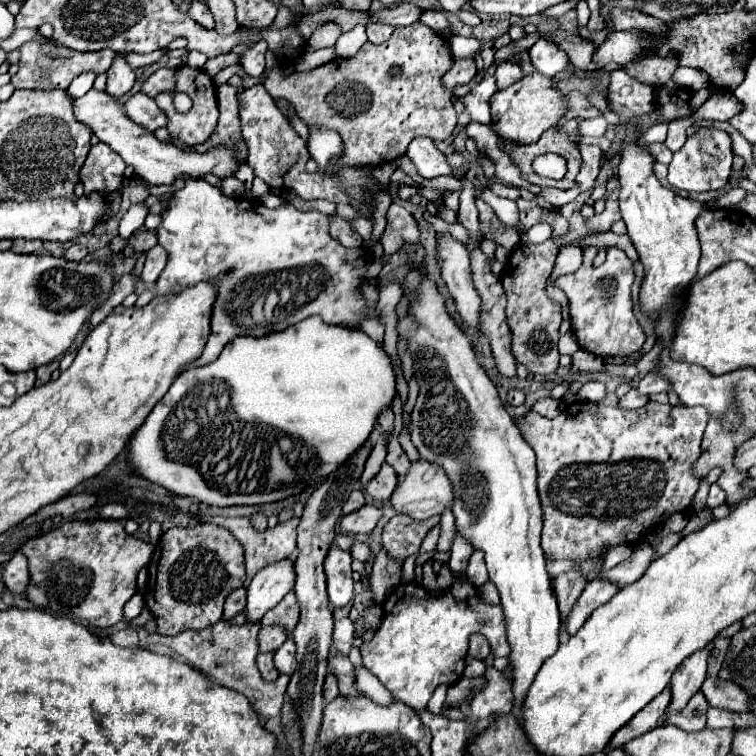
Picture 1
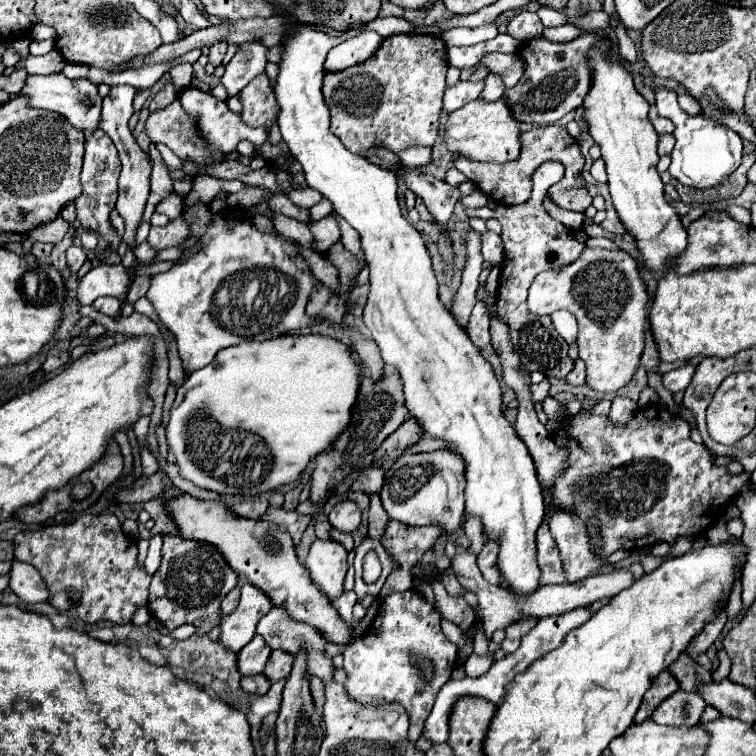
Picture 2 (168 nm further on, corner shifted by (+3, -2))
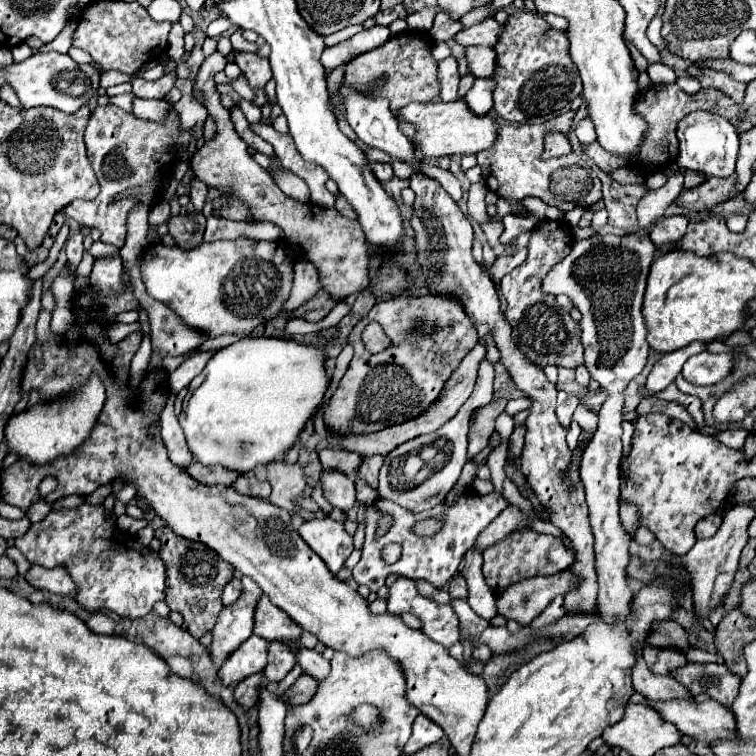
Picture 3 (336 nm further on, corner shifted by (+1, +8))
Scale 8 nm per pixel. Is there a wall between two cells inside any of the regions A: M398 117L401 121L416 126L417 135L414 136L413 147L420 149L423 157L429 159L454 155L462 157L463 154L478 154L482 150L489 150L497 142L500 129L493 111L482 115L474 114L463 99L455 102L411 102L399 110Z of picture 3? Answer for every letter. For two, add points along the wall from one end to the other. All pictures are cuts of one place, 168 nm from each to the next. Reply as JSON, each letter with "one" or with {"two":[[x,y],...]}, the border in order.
{"A":"one"}

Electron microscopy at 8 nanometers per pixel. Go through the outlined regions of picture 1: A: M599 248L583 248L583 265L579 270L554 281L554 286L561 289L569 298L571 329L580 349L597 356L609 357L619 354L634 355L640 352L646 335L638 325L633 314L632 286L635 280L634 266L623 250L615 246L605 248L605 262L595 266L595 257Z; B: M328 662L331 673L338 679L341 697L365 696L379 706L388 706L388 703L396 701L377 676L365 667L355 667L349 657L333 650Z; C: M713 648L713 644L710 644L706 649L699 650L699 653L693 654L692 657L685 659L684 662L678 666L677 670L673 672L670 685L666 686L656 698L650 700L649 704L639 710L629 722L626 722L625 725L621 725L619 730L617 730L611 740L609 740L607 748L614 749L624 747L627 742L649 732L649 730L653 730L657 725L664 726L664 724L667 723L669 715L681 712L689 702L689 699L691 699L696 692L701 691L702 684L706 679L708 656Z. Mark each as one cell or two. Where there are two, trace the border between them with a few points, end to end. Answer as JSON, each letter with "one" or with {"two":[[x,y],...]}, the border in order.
{"A":"one","B":{"two":[[356,667],[355,684],[365,695]]},"C":{"two":[[670,685],[669,701],[665,708],[665,715],[658,724]]}}

